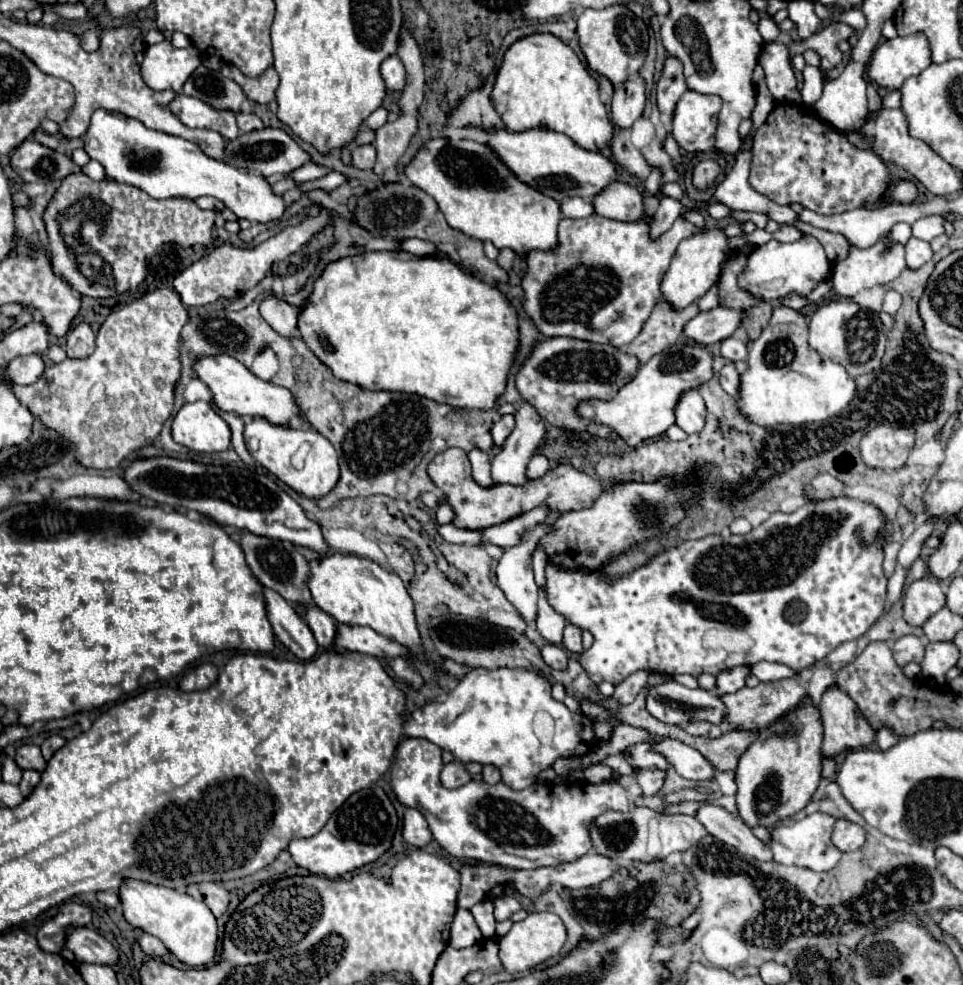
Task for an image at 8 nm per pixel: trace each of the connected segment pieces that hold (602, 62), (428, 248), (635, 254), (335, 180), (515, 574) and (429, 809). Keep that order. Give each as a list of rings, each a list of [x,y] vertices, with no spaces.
[[[614,4],[604,10],[582,10],[578,14],[578,38],[588,66],[600,76],[608,78],[614,86],[638,76],[638,70],[646,60],[648,28],[642,18],[630,12],[624,4]]]
[[[418,238],[400,240],[398,248],[400,248],[400,250],[406,250],[406,252],[410,252],[410,254],[416,254],[416,256],[436,254],[436,246],[432,246],[432,242],[424,242],[424,240],[418,240]]]
[[[598,214],[574,220],[562,218],[558,244],[550,250],[530,250],[526,254],[522,308],[546,338],[570,336],[622,350],[642,332],[660,300],[658,288],[676,246],[694,232],[696,228],[682,218],[658,238],[650,238],[646,220],[618,222]]]
[[[330,172],[330,174],[326,174],[326,176],[320,178],[320,180],[312,180],[312,182],[304,182],[304,184],[300,184],[298,190],[300,190],[300,192],[310,192],[310,190],[320,188],[320,190],[332,192],[334,188],[346,184],[348,180],[350,180],[350,178],[348,178],[346,174],[342,174],[342,172]]]
[[[538,524],[534,530],[526,532],[520,546],[504,550],[496,568],[498,586],[504,590],[506,598],[516,606],[516,610],[526,620],[536,618],[536,598],[538,598],[532,574],[532,552],[536,548],[536,542],[548,530],[552,530],[548,524]]]
[[[404,738],[390,768],[390,782],[398,802],[420,810],[432,838],[456,858],[510,868],[540,868],[572,862],[592,850],[588,838],[588,822],[592,818],[610,808],[630,808],[626,790],[616,780],[602,784],[572,782],[568,786],[534,782],[524,790],[512,790],[504,782],[486,784],[484,780],[470,780],[450,790],[440,782],[442,768],[442,750],[436,744],[424,738]]]

